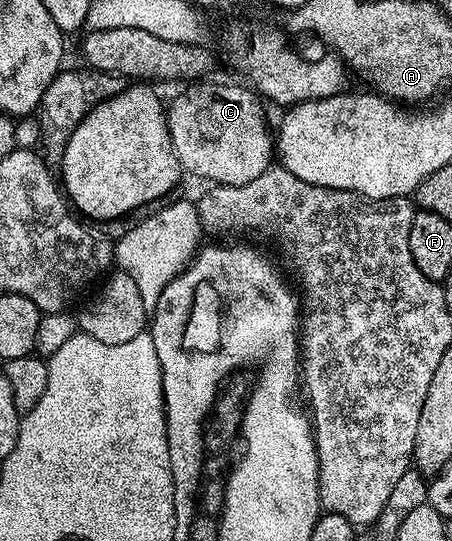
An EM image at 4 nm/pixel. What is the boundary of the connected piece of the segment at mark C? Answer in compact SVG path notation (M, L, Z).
M199 82L187 85L172 102L169 101L166 113L167 128L171 146L181 169L209 183L219 186L241 187L256 180L268 170L274 160L274 142L266 126L266 120L255 91L249 87L234 84L210 84Z

